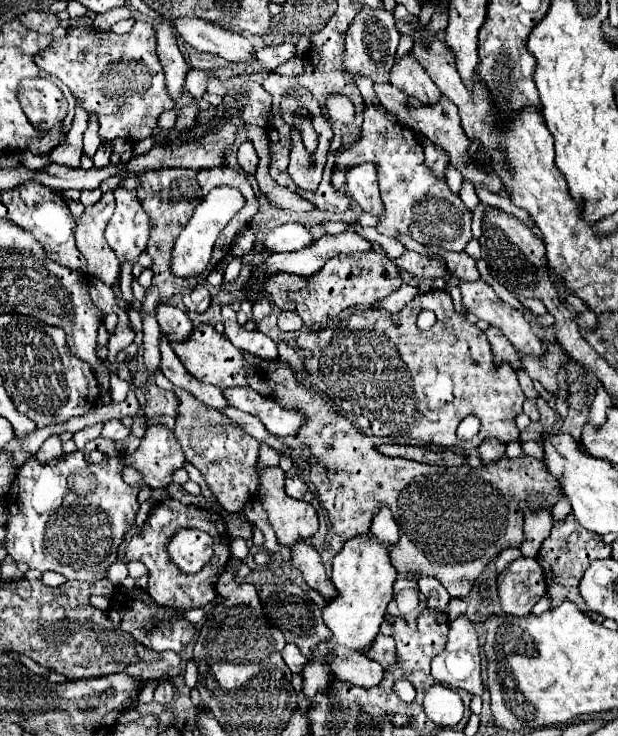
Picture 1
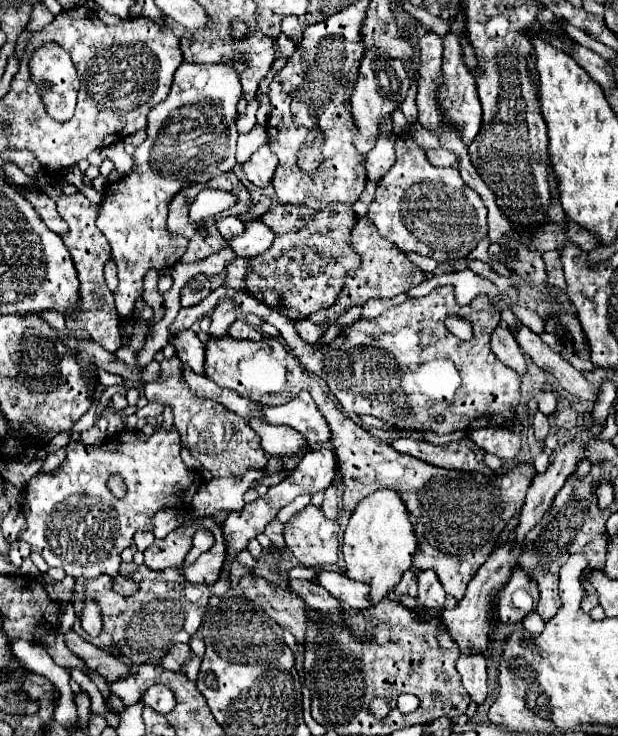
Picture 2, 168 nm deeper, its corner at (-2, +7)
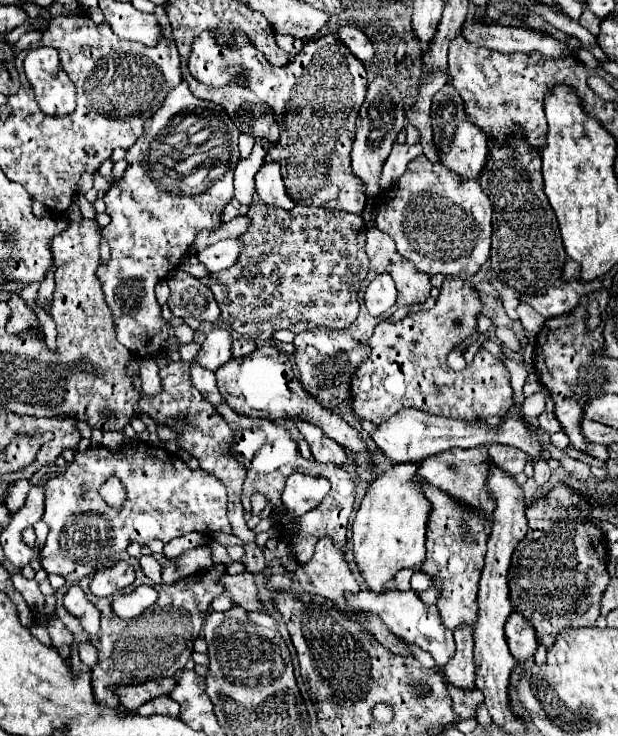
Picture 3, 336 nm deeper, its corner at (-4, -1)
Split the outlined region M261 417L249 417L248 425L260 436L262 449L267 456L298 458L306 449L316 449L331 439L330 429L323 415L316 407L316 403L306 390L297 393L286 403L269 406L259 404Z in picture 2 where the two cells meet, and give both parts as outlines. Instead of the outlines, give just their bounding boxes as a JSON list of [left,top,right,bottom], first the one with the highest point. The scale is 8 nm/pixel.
[[259,390,331,449],[248,417,308,458]]

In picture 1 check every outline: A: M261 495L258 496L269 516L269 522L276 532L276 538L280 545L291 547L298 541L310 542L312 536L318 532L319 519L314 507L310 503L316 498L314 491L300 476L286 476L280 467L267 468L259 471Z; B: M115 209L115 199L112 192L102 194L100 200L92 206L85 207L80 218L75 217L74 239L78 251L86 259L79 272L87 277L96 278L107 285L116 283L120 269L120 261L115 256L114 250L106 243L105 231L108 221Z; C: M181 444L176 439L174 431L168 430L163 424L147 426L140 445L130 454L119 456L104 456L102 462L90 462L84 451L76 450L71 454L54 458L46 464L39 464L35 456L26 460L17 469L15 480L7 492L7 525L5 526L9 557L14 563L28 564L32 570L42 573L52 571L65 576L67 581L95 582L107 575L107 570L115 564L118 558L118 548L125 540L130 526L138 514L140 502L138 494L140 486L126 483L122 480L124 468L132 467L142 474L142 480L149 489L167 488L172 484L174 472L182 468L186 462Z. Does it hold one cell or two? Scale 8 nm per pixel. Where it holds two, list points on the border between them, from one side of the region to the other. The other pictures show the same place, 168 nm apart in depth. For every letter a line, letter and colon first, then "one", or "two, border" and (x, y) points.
A: two, border (286, 476), (283, 483), (284, 491), (290, 497), (305, 500), (309, 503)
B: one
C: one

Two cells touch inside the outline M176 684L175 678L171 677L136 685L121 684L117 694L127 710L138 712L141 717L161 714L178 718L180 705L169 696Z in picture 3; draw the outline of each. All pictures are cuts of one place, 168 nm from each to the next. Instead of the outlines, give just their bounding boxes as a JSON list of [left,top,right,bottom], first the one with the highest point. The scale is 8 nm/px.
[[117,678,177,712],[137,696,180,717]]

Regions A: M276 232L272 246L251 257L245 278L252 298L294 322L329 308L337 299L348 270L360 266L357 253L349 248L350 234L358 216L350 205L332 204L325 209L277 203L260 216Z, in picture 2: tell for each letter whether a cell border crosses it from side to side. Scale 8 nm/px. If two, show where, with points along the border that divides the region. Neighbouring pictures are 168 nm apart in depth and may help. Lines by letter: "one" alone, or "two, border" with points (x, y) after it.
A: one

